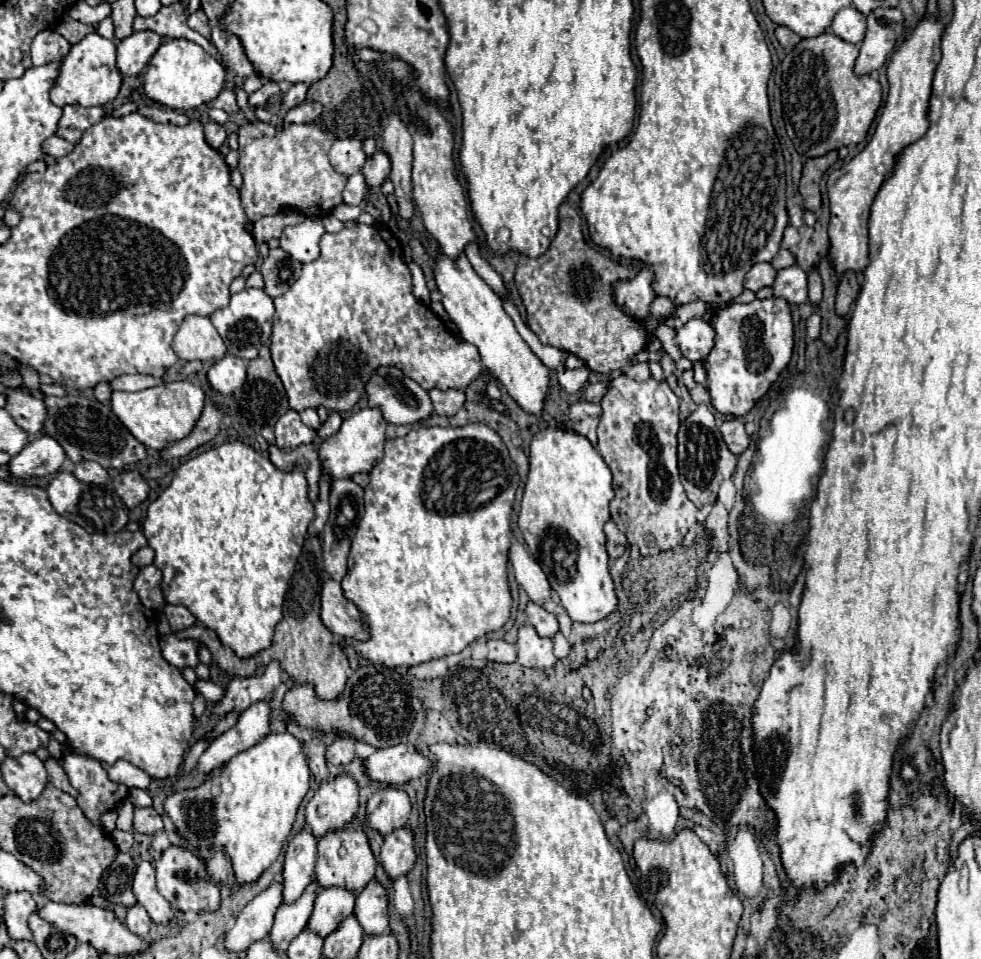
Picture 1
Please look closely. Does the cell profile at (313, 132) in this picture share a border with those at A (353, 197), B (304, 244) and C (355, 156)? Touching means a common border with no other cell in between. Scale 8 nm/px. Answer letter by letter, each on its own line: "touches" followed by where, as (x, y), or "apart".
A: touches (343, 189)
B: touches (313, 216)
C: touches (331, 163)

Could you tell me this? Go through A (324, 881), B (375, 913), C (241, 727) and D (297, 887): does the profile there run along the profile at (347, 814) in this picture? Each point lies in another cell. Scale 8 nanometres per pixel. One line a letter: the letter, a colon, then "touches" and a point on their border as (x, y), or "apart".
A: touches (336, 830)
B: apart
C: apart
D: touches (311, 833)

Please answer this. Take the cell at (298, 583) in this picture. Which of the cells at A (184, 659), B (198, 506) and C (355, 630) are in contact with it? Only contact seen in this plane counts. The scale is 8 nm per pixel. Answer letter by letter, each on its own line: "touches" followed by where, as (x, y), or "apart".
A: touches (196, 640)
B: touches (275, 625)
C: touches (319, 610)

